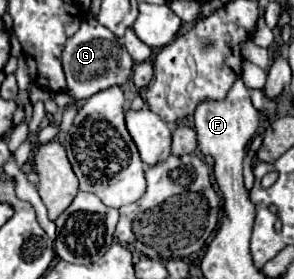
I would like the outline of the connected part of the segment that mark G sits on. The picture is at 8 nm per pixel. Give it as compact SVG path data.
M87 16L81 22L81 28L65 42L61 64L67 76L67 94L75 100L87 100L109 86L123 86L133 72L133 60L129 52L117 42L117 36L103 28L93 16Z

